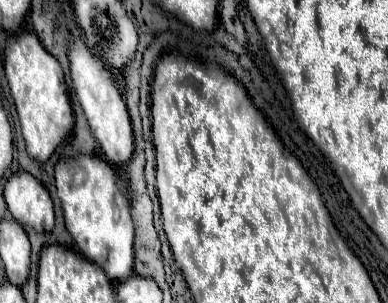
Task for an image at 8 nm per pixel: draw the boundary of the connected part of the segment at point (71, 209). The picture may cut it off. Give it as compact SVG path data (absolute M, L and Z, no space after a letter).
M74 155L58 161L54 177L64 209L66 229L76 241L80 253L100 265L110 279L128 279L132 275L136 229L134 221L120 221L120 207L116 205L118 175L114 167L98 155Z

